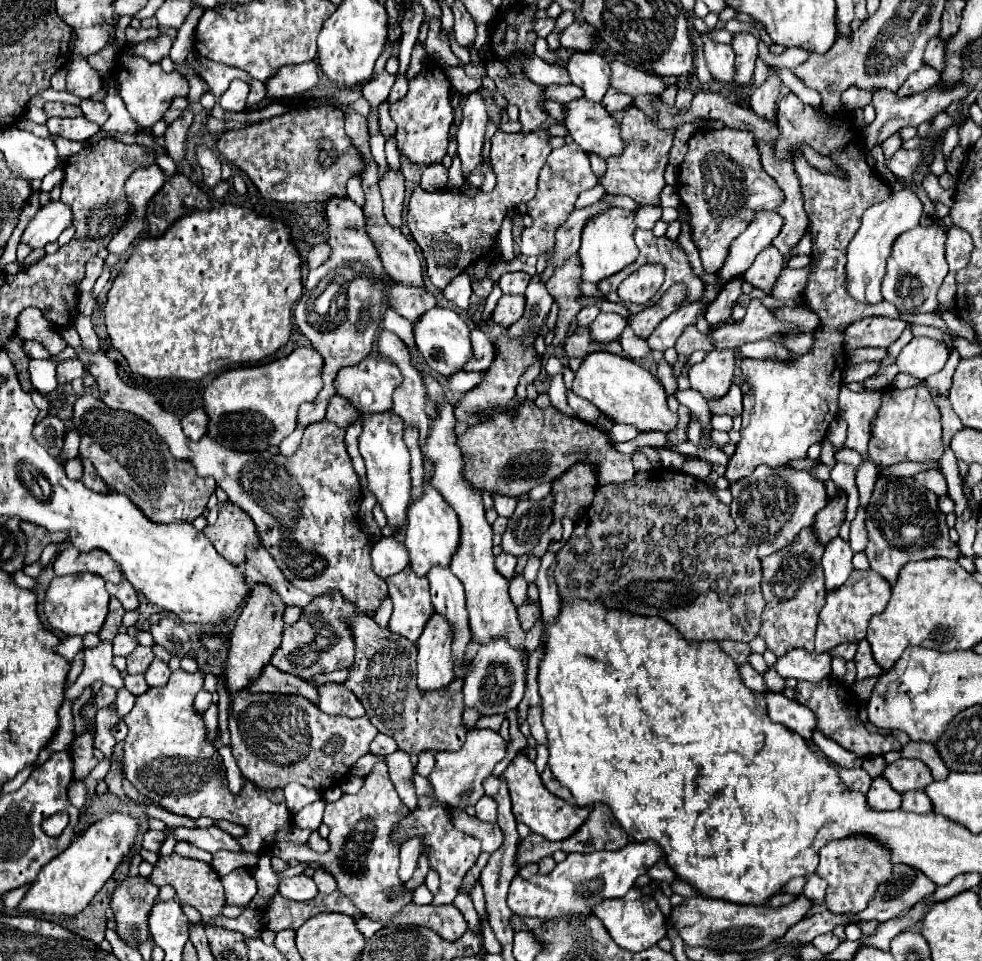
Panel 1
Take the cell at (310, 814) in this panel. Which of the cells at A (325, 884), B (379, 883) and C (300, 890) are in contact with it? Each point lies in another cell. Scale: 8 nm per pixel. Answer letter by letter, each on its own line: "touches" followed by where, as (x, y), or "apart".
A: apart
B: touches (324, 811)
C: apart

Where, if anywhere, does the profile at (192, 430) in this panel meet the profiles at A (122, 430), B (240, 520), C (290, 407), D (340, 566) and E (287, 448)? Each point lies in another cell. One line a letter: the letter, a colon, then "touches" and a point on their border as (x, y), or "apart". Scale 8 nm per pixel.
A: apart
B: apart
C: touches (207, 419)
D: touches (187, 436)
E: apart

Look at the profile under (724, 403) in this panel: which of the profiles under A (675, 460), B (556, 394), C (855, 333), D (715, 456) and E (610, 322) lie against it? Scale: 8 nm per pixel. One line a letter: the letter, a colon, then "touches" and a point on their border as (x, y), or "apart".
A: apart
B: apart
C: apart
D: apart
E: apart

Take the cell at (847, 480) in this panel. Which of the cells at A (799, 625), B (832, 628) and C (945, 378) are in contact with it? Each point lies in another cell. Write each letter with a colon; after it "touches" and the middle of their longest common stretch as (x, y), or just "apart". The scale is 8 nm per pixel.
A: apart
B: apart
C: apart

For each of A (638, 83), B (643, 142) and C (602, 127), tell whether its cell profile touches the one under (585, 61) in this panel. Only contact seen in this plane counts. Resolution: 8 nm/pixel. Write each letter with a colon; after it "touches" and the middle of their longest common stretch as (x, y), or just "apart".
A: touches (610, 74)
B: apart
C: touches (591, 100)

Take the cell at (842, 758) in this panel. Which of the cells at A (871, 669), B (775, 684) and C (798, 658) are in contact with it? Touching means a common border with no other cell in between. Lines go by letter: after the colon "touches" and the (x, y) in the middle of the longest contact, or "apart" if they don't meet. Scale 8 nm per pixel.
A: apart
B: apart
C: apart

